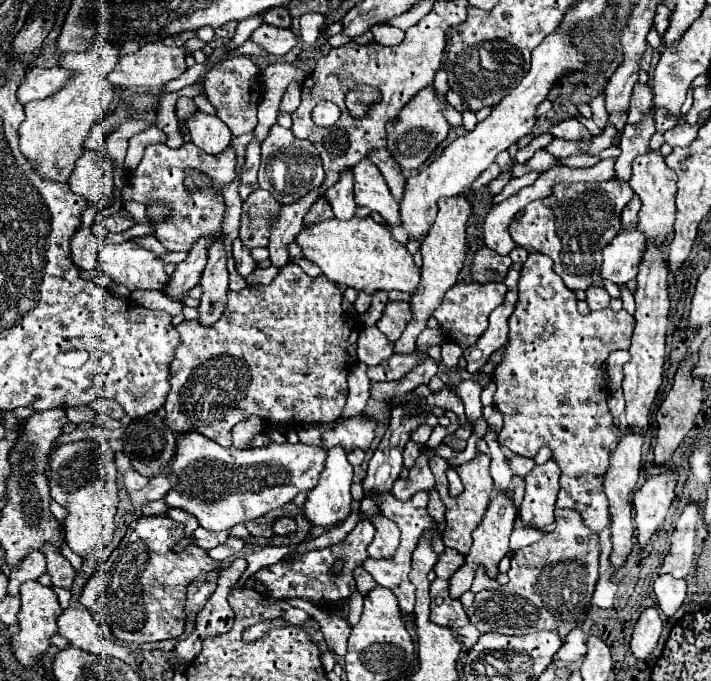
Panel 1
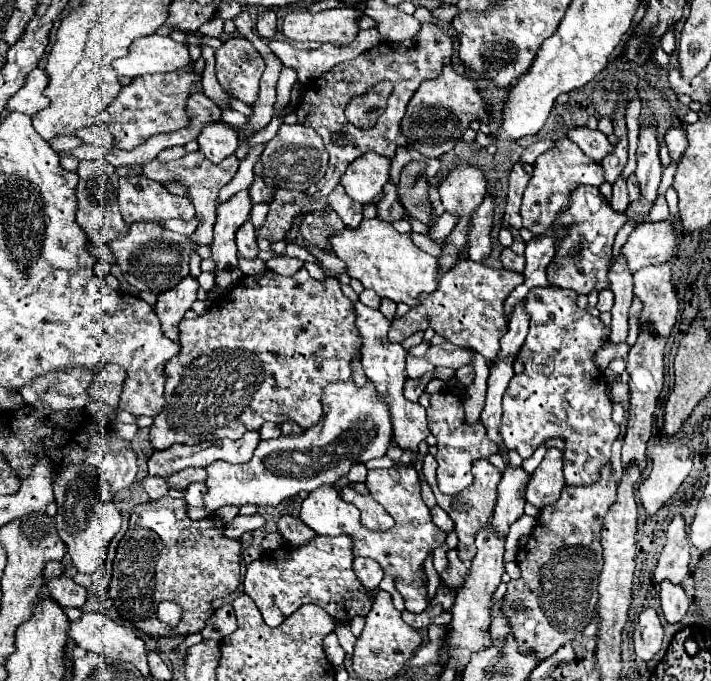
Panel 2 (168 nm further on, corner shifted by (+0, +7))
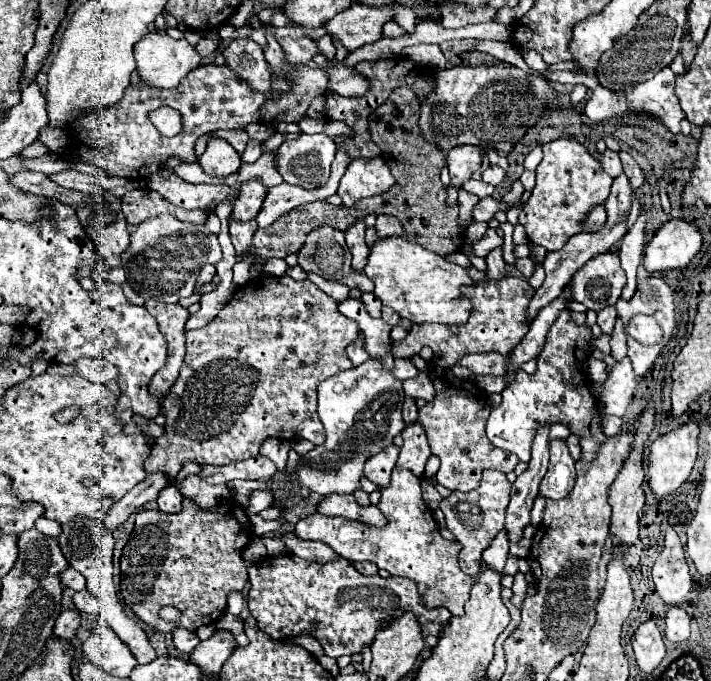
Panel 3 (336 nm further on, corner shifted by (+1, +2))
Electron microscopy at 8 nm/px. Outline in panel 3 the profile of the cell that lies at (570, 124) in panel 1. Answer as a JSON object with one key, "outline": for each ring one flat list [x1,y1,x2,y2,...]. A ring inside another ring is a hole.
{"outline":[[607,149,603,155,599,155,599,161,601,161,601,165,603,165,607,175,619,177,623,173,623,167,621,167,621,161,619,161,619,153]]}

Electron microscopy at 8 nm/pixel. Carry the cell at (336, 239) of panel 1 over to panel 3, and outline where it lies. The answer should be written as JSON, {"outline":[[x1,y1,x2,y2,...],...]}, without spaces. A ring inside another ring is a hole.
{"outline":[[405,237,379,239,371,247,365,273,375,281,373,293,383,301,383,305,395,309,411,323,465,325,471,315,471,301,461,293,463,285,475,283,467,271,455,263,445,261,437,253,427,251,425,247,409,243]]}

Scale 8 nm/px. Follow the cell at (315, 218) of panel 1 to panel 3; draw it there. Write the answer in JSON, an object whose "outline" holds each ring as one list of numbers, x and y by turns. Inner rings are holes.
{"outline":[[319,227,311,231,307,243,299,251,299,265,307,273,317,273,331,281,347,277,353,269,345,233,333,227]]}

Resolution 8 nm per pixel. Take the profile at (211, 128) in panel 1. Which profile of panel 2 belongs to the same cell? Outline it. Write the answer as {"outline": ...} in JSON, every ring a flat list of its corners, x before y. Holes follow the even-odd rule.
{"outline":[[208,122,200,136,198,136,200,152,210,160,210,162,222,162,226,156,234,154,238,148,238,136,236,132,224,124,224,122]]}

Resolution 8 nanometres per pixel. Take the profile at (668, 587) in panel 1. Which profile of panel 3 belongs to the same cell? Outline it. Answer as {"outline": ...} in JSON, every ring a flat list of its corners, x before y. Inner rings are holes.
{"outline":[[671,607,665,617,665,637,671,643,681,643,689,639,689,615,681,607]]}

